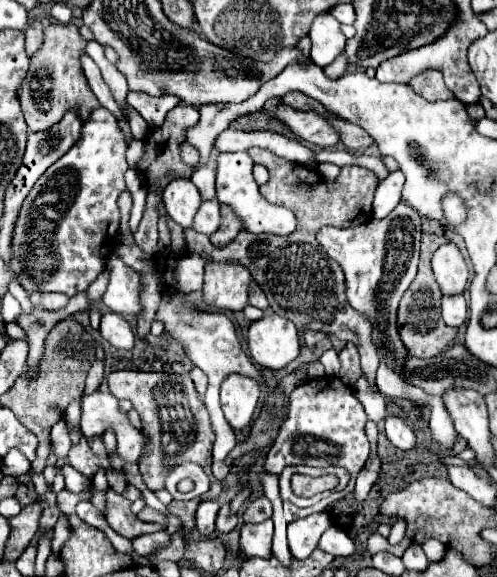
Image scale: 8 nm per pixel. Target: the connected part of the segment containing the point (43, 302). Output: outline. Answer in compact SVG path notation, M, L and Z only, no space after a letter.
M31 294L31 304L43 310L61 310L69 302L69 296L65 294Z

